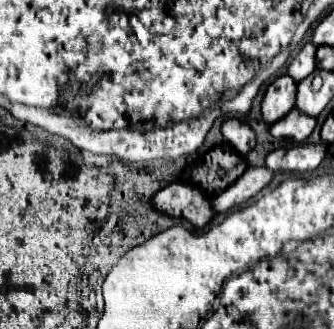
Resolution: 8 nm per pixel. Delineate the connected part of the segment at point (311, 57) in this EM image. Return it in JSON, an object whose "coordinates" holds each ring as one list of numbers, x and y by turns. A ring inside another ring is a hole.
{"coordinates":[[307,42,301,52,295,56,295,60,289,64,287,68,287,74,295,80,295,82,301,82,303,78,307,78,317,66,315,66,315,46,311,42]]}

